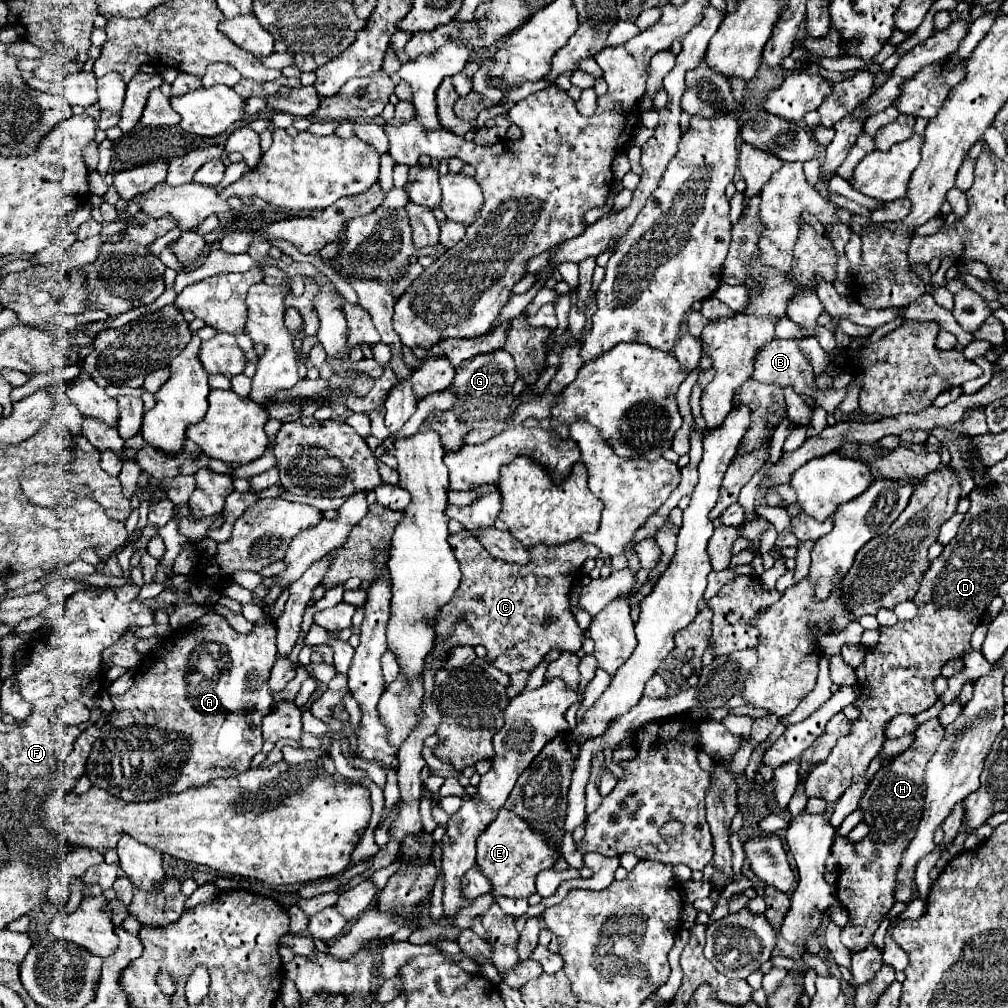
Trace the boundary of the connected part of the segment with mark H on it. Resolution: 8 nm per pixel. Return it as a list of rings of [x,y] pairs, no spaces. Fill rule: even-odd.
[[[939,720],[923,722],[915,730],[913,744],[903,754],[895,756],[889,766],[883,766],[869,782],[859,808],[863,808],[865,822],[871,830],[869,834],[877,842],[879,858],[875,862],[861,860],[861,856],[853,848],[855,844],[851,844],[847,836],[837,836],[835,844],[831,846],[831,854],[837,858],[839,864],[837,900],[849,912],[849,924],[841,930],[841,942],[853,952],[861,952],[865,950],[863,946],[871,944],[875,930],[895,904],[891,902],[891,890],[895,888],[895,870],[899,868],[899,858],[907,848],[907,842],[911,842],[911,834],[915,834],[919,810],[923,810],[923,770],[941,740],[943,726],[939,724]]]

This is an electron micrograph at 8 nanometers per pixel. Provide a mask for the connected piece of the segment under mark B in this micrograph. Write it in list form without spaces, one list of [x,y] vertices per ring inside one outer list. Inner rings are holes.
[[[771,340],[769,344],[765,344],[755,356],[755,370],[753,370],[751,378],[757,382],[763,382],[763,384],[777,384],[779,388],[791,386],[797,394],[810,396],[815,404],[823,407],[827,413],[834,413],[847,394],[846,388],[822,390],[817,387],[813,368],[799,350],[799,340]]]

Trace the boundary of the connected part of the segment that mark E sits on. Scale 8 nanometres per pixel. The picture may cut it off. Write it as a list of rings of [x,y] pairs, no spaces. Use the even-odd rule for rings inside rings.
[[[505,808],[499,810],[497,820],[491,826],[487,826],[487,830],[479,836],[479,842],[477,842],[477,866],[483,870],[483,874],[487,874],[487,878],[491,878],[493,890],[489,894],[475,898],[475,902],[469,908],[463,908],[453,920],[443,918],[439,924],[433,924],[429,928],[425,926],[421,930],[411,932],[409,942],[411,944],[427,944],[433,938],[441,938],[441,934],[447,930],[447,926],[461,928],[461,930],[471,928],[473,918],[487,912],[487,908],[491,906],[491,902],[497,894],[509,896],[509,898],[529,898],[531,894],[537,892],[535,887],[537,874],[541,870],[551,868],[559,856],[561,856],[561,852],[559,852],[557,844],[549,844],[543,838],[543,834],[531,830],[517,814],[511,814],[511,810],[505,810]]]

